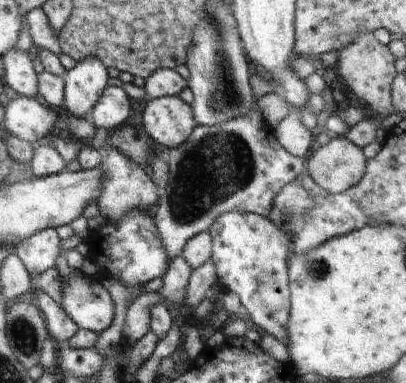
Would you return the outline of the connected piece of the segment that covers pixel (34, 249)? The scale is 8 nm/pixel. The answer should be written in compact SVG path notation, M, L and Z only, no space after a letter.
M48 228L36 232L28 240L18 245L17 253L22 257L26 268L29 268L33 278L40 278L50 268L56 268L60 260L60 244L62 240L56 228Z

